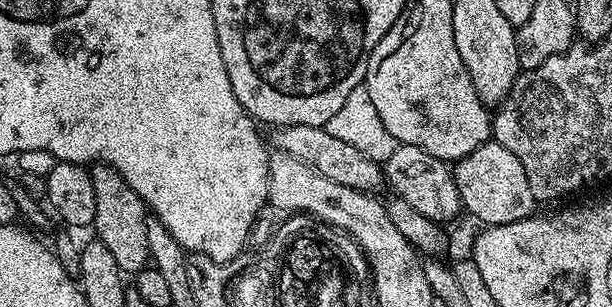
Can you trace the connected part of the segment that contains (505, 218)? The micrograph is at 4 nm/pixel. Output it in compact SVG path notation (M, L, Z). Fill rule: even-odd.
M493 139L476 147L476 151L472 151L467 157L461 157L453 170L463 210L467 214L470 212L476 220L483 221L483 226L516 223L535 212L532 187L528 187L528 175L524 175L520 159L516 159L516 155L508 151L508 147L500 147L500 143Z

